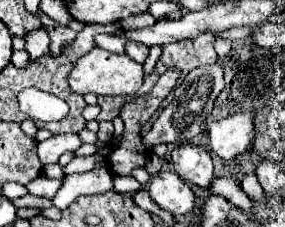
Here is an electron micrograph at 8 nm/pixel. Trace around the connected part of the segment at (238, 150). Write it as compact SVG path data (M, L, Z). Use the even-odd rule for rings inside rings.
M240 112L218 122L208 124L212 152L222 160L234 160L246 152L254 132L254 118L248 112Z

